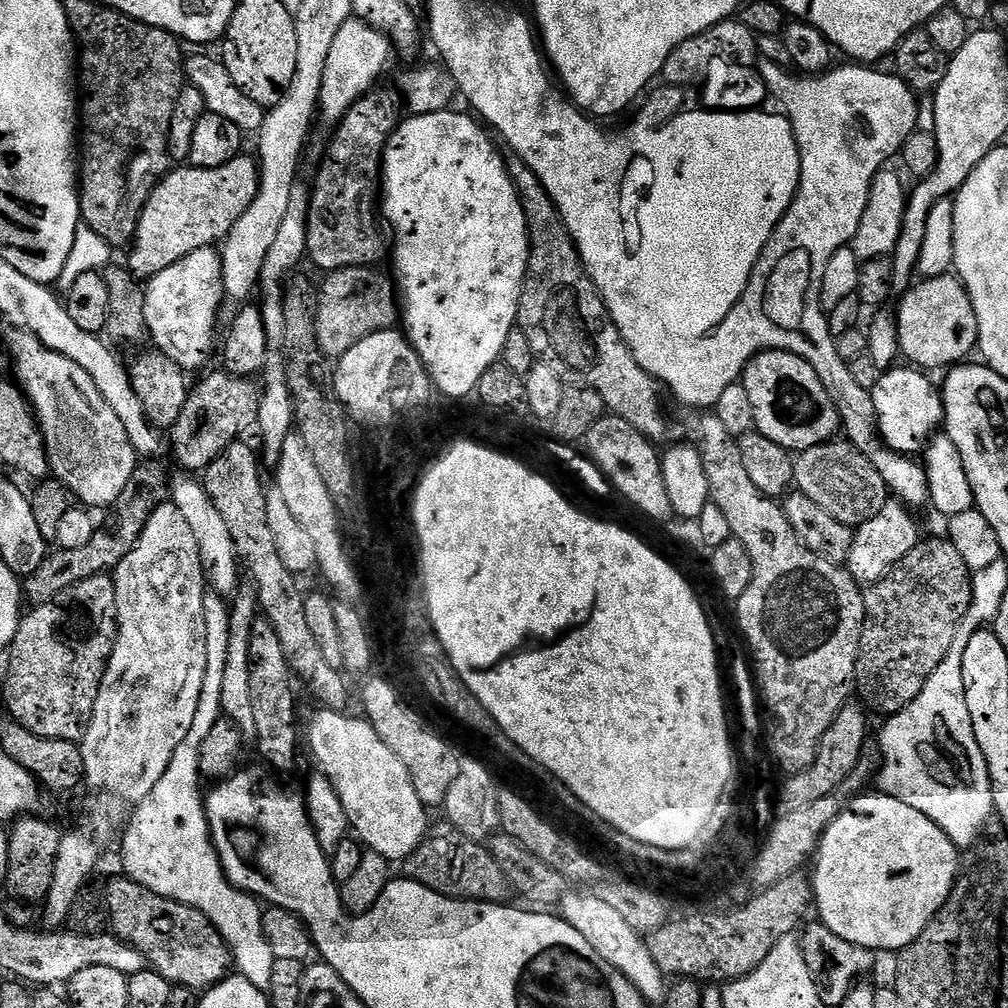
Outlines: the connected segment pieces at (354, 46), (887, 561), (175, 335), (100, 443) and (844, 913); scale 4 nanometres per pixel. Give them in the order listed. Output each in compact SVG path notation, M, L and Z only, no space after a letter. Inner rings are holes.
M355 18L347 20L334 37L330 46L330 54L326 58L326 74L322 74L322 90L318 112L325 116L332 126L340 123L354 102L360 100L365 93L377 87L376 79L384 72L388 64L388 55L394 49L385 33L378 28L371 28L366 22Z
M892 498L886 506L882 506L882 510L878 510L878 514L874 514L874 518L870 518L870 522L855 529L846 567L857 584L871 586L878 583L895 564L902 562L902 558L906 558L906 554L910 554L910 550L914 550L914 546L920 543L922 533L912 516L915 516L913 509Z
M215 247L194 250L186 254L174 266L166 266L158 275L147 281L144 297L146 298L146 326L151 343L166 354L178 367L185 370L200 368L212 352L212 343L216 340L216 319L220 316L220 303L225 303L224 279L220 253Z
M17 327L11 331L8 352L12 355L12 368L16 371L14 380L36 413L36 423L40 425L51 475L61 480L73 497L89 509L115 505L122 490L126 490L126 482L130 482L138 467L138 453L126 434L126 426L122 426L118 414L110 410L106 398L102 398L98 386L94 386L94 378L90 378L90 374L86 374L78 362L72 362L70 358L50 350L32 332Z
M879 790L872 791L852 797L848 801L848 806L840 811L838 818L834 818L834 822L830 824L826 834L820 840L820 846L816 849L814 857L816 869L810 872L812 895L815 911L820 911L819 923L826 925L834 934L838 934L838 938L846 938L846 942L854 942L854 946L873 950L881 948L884 952L896 954L900 949L910 946L919 938L922 930L926 930L929 922L940 912L940 907L950 898L952 887L956 884L956 877L962 871L962 852L945 832L934 822L930 822L930 818L926 818L926 814L922 814L922 810L914 810L914 806L906 806L906 802L898 802L898 798L885 796Z

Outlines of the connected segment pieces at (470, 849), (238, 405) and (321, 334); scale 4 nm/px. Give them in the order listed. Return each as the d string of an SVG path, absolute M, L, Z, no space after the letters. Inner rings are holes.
M441 822L433 827L428 835L403 861L403 875L418 881L422 886L434 890L452 900L478 900L486 904L502 904L509 898L510 885L506 874L496 865L491 851L481 841L472 840L451 824Z
M223 370L212 372L200 385L193 387L188 394L178 422L170 429L172 436L172 456L185 468L188 474L203 474L226 450L226 446L237 443L243 432L257 427L256 419L260 409L262 388L255 379L235 376Z
M372 266L343 268L323 277L324 285L319 285L316 297L316 342L325 357L338 358L350 346L358 346L362 338L397 327L402 316L398 289L389 277L376 271L380 270Z

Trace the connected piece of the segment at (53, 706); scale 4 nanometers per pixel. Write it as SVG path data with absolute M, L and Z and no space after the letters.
M108 574L86 578L86 582L70 586L70 590L62 590L62 594L50 602L35 605L32 613L21 619L12 647L6 653L9 660L8 677L4 680L4 700L8 703L7 715L26 726L26 730L51 740L79 742L84 739L104 672L108 669L108 659L112 657L116 645L115 585L115 579Z

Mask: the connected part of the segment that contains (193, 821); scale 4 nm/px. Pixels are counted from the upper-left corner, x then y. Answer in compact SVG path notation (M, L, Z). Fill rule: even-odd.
M208 594L204 597L204 609L206 610L206 679L202 681L202 698L198 698L198 710L194 713L194 722L190 726L190 734L186 734L186 738L182 738L182 742L178 746L178 750L174 750L174 758L170 758L170 766L166 766L166 774L162 774L162 778L158 778L158 786L154 786L154 790L150 790L150 794L146 794L146 798L142 798L142 802L137 804L134 811L131 813L130 819L127 821L126 827L123 829L122 837L124 836L124 872L123 875L127 879L134 881L136 884L146 886L150 890L154 890L154 894L165 896L167 900L177 900L183 904L194 906L198 910L202 910L202 914L206 914L206 918L210 918L210 922L222 934L222 938L228 943L228 947L232 953L232 962L235 971L246 978L246 982L250 982L254 986L258 986L258 990L265 994L270 990L270 977L274 970L274 962L277 960L276 955L270 950L270 946L264 937L264 912L262 911L261 901L255 896L249 896L243 892L241 888L234 887L226 877L224 877L224 868L220 864L220 859L216 853L216 847L212 844L212 835L208 829L208 816L204 813L204 802L206 799L205 793L200 793L200 784L202 785L202 777L200 775L200 751L202 750L202 742L207 738L209 731L214 727L214 722L222 719L222 681L226 671L226 654L230 650L230 608L226 603L225 597L219 594Z

